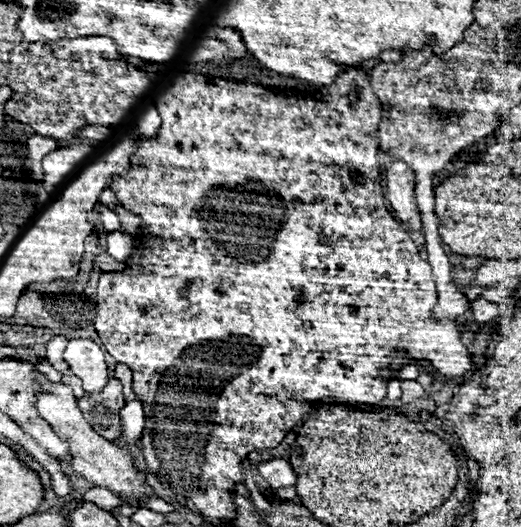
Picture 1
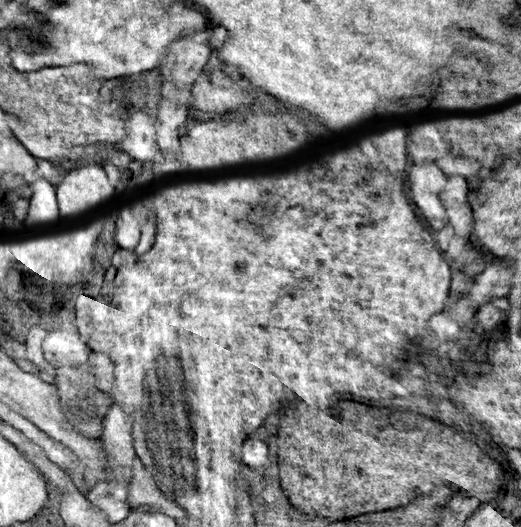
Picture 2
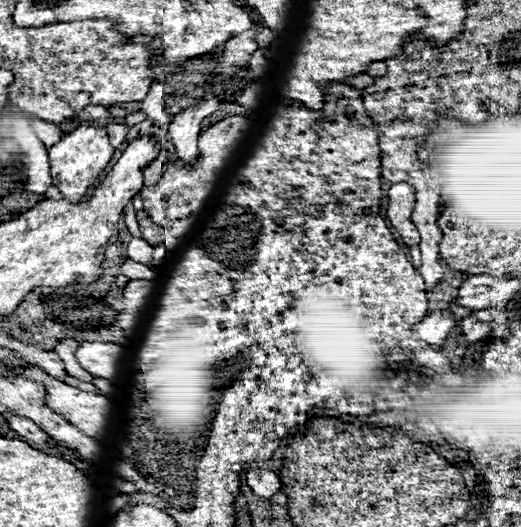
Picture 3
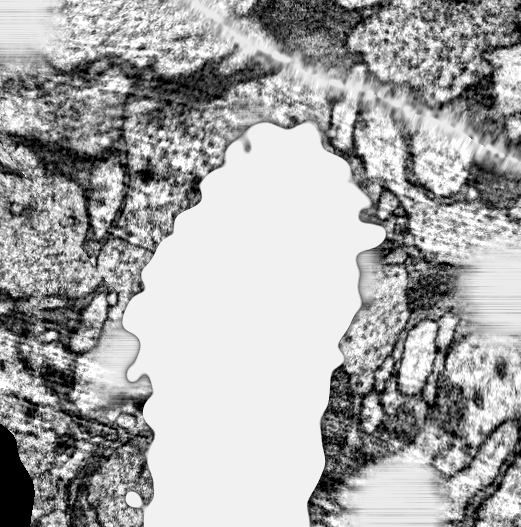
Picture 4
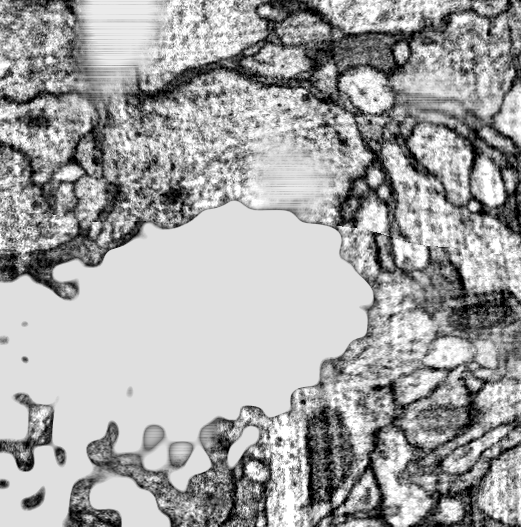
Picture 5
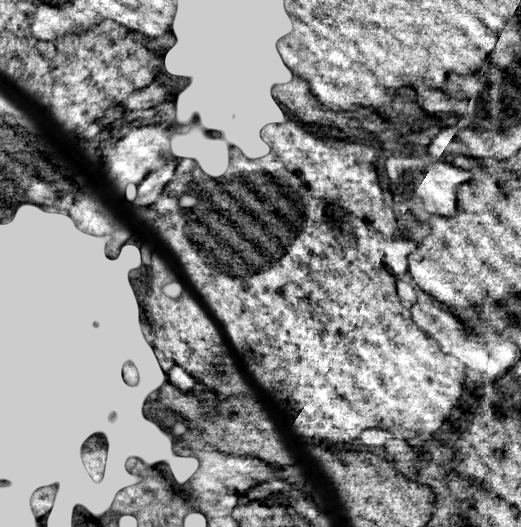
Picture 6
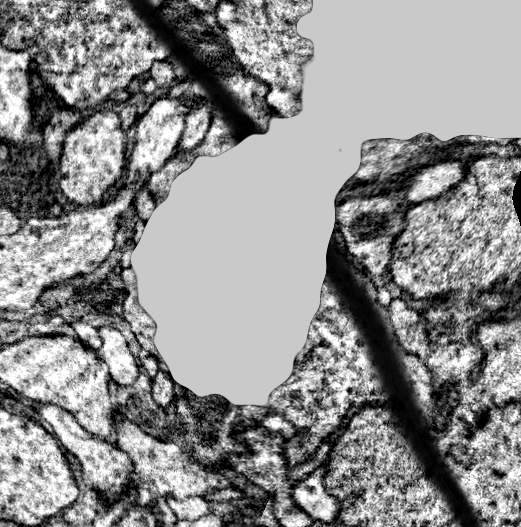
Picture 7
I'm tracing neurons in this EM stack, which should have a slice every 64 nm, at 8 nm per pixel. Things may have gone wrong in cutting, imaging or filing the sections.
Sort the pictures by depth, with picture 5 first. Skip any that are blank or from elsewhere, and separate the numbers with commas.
5, 2, 3, 1, 4, 7, 6

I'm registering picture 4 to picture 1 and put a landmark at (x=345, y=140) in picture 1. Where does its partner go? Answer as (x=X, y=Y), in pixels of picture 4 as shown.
(x=157, y=132)

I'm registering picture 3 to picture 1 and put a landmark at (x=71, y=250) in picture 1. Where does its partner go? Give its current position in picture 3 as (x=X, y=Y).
(x=92, y=259)

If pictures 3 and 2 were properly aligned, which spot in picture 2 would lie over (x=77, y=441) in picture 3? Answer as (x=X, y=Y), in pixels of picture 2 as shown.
(x=22, y=426)

